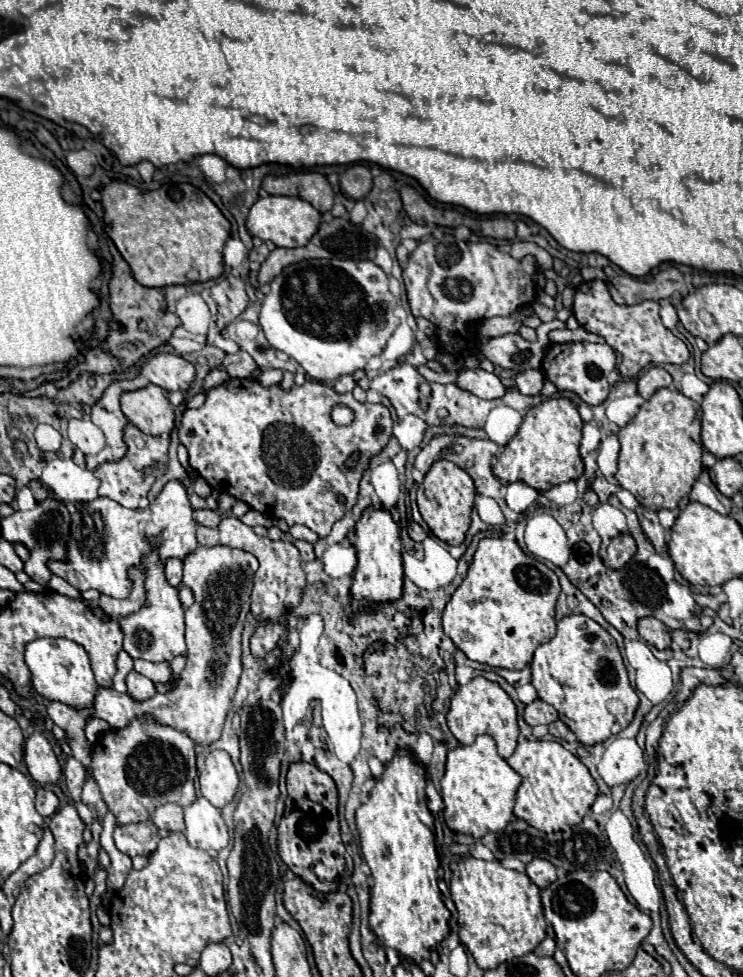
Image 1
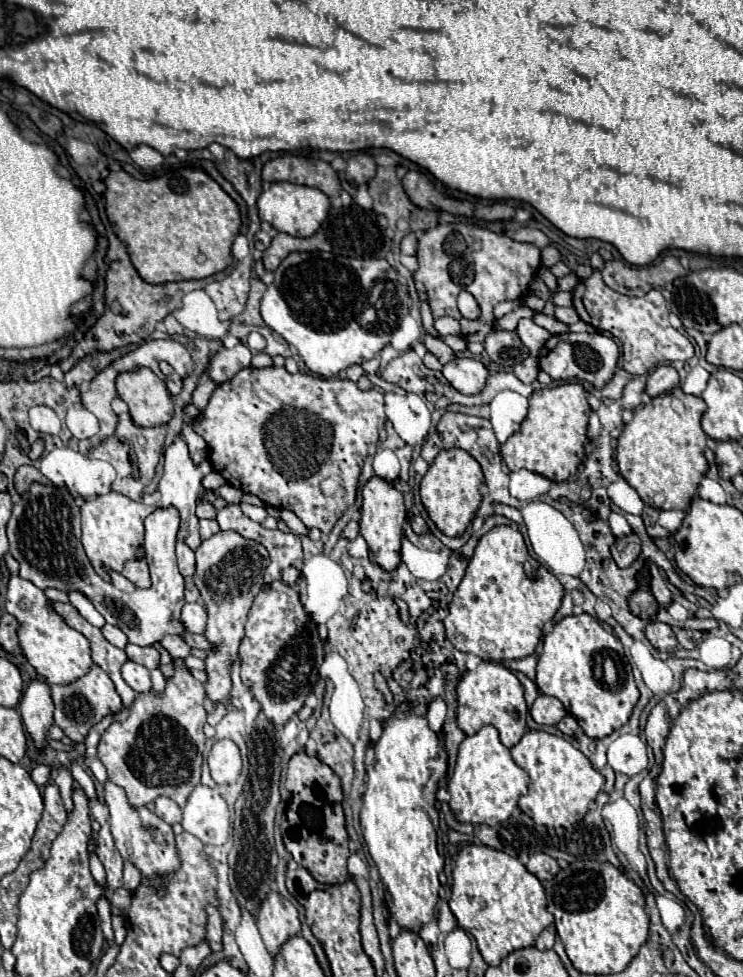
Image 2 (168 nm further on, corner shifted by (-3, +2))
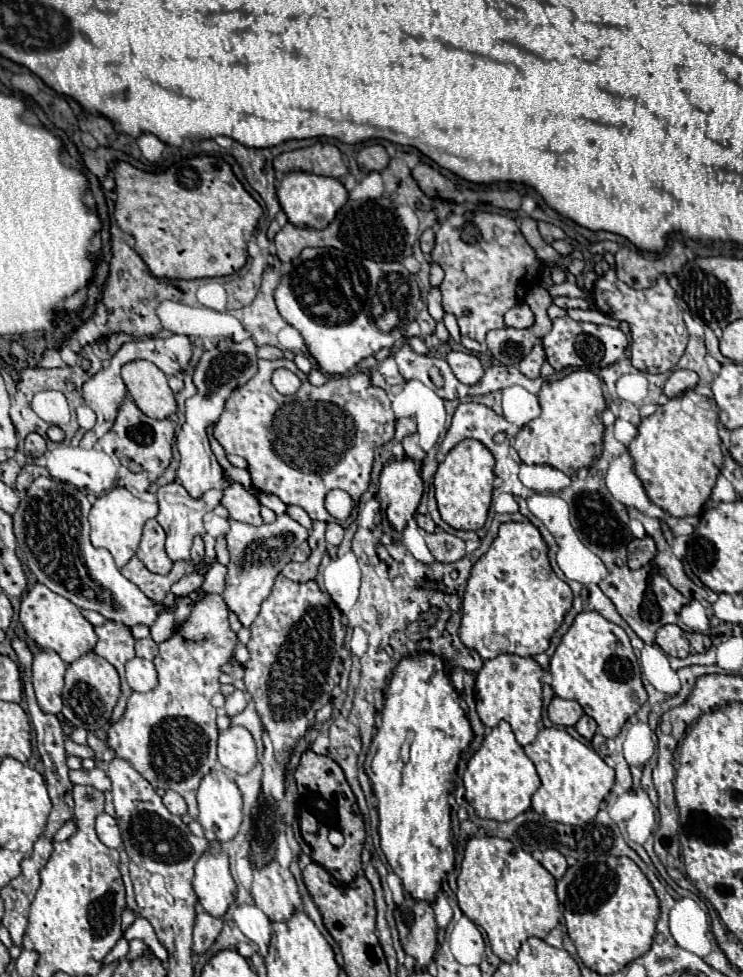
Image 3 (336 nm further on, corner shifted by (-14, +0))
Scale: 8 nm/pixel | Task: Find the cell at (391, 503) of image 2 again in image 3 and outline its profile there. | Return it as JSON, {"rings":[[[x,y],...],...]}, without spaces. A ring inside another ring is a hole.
{"rings":[[[404,457],[402,461],[398,459],[390,459],[384,467],[382,467],[382,473],[380,473],[380,489],[378,489],[378,499],[382,503],[382,525],[384,525],[384,533],[388,533],[394,541],[400,541],[400,535],[402,535],[402,529],[406,527],[408,519],[414,517],[418,505],[420,505],[420,499],[422,499],[422,493],[424,493],[424,481],[420,477],[420,471],[414,463],[414,459],[410,457]]]}

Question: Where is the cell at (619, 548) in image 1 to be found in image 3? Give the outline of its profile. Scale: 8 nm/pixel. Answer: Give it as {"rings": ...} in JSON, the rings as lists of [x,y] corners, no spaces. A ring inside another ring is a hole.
{"rings":[[[652,537],[644,539],[632,539],[628,545],[628,567],[630,569],[640,569],[648,565],[656,557],[656,545]]]}

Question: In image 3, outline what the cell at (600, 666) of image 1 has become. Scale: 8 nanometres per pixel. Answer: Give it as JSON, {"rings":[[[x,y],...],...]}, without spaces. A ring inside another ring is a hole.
{"rings":[[[594,611],[580,613],[574,619],[550,659],[550,675],[552,691],[562,699],[578,701],[584,713],[598,723],[598,731],[604,737],[616,737],[622,725],[648,699],[640,679],[640,665],[624,629]]]}

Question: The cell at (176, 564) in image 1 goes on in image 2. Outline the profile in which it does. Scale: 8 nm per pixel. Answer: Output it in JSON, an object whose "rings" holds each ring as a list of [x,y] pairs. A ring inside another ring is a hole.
{"rings":[[[183,541],[177,543],[177,565],[183,577],[191,577],[195,573],[195,553]]]}

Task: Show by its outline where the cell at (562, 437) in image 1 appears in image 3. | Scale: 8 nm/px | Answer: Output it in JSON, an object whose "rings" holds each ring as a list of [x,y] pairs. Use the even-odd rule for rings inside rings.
{"rings":[[[578,369],[558,381],[544,381],[538,399],[542,413],[518,431],[514,437],[514,449],[522,463],[552,465],[568,477],[576,477],[578,469],[594,463],[596,447],[602,443],[602,411],[606,409],[602,379],[592,371]]]}

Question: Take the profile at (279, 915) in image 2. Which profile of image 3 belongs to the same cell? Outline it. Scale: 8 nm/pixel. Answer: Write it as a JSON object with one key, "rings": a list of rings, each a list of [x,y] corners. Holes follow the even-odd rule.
{"rings":[[[276,859],[254,869],[252,897],[272,921],[286,921],[294,909],[302,909],[298,885],[292,873],[282,869]]]}

